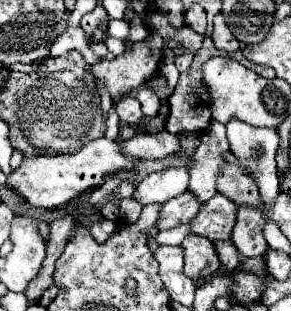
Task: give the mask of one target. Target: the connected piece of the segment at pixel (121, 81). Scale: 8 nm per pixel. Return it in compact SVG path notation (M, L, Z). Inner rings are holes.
M147 27L147 31L149 35L143 43L133 43L121 57L113 61L103 59L91 67L91 73L105 83L113 101L121 99L127 91L145 85L145 81L159 71L159 61L167 51L167 45L163 45L163 39L153 33L151 27Z

